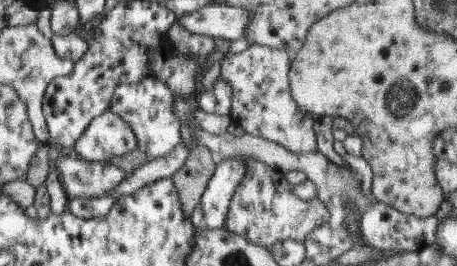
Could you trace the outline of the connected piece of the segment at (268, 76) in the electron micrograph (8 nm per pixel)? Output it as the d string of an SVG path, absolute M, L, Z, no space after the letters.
M254 44L240 54L227 52L221 61L220 76L232 86L232 122L238 124L244 133L279 144L300 156L316 152L318 141L313 113L301 109L292 98L290 68L291 61L285 51Z

